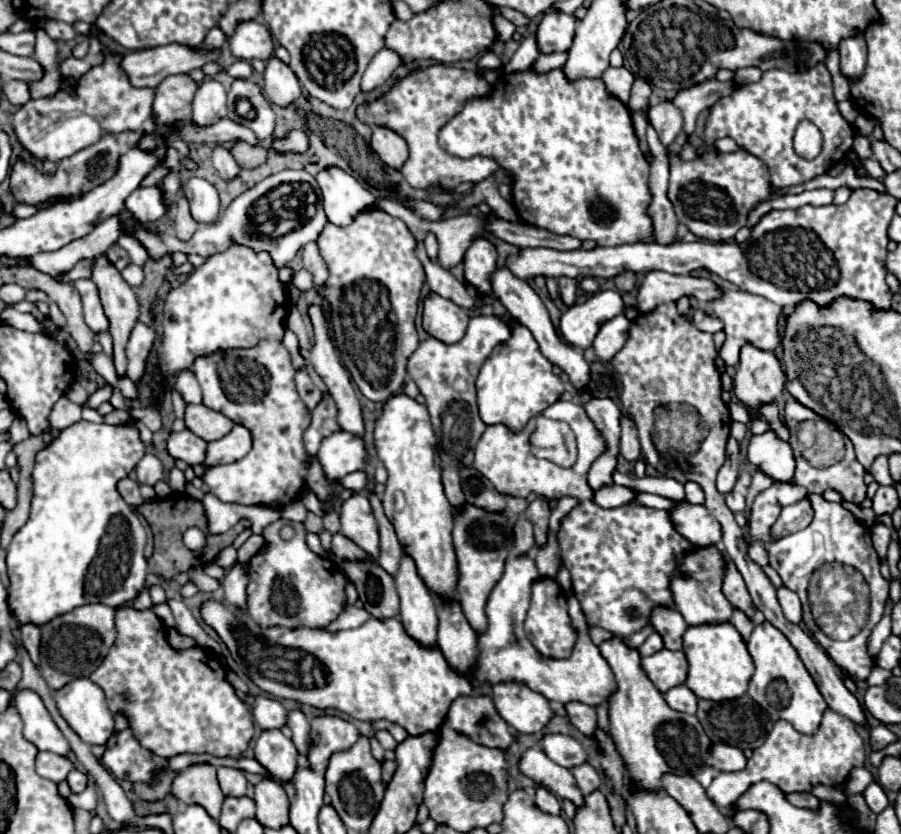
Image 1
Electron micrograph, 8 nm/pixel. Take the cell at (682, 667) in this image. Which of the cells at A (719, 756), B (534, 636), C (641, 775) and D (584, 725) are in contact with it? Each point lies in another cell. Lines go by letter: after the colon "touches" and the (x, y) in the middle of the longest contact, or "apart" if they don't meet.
A: apart
B: apart
C: touches (650, 678)
D: apart

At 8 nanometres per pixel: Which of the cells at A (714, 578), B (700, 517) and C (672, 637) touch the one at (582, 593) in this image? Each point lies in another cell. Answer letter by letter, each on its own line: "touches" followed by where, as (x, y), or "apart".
A: touches (673, 574)
B: touches (676, 529)
C: touches (655, 606)

